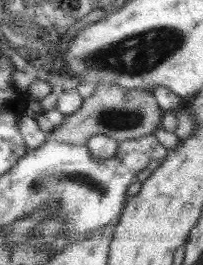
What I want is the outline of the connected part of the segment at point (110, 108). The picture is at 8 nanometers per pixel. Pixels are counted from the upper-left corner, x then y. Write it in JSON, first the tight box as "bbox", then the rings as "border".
{"bbox":[46,83,164,146],"border":[[[98,83],[95,85],[94,93],[83,100],[81,107],[72,114],[66,115],[64,122],[59,124],[52,133],[46,134],[46,141],[62,142],[72,146],[84,146],[91,137],[108,136],[116,142],[124,142],[153,134],[158,127],[161,127],[161,120],[164,110],[158,106],[153,91],[144,89],[126,88],[125,86]]]}

